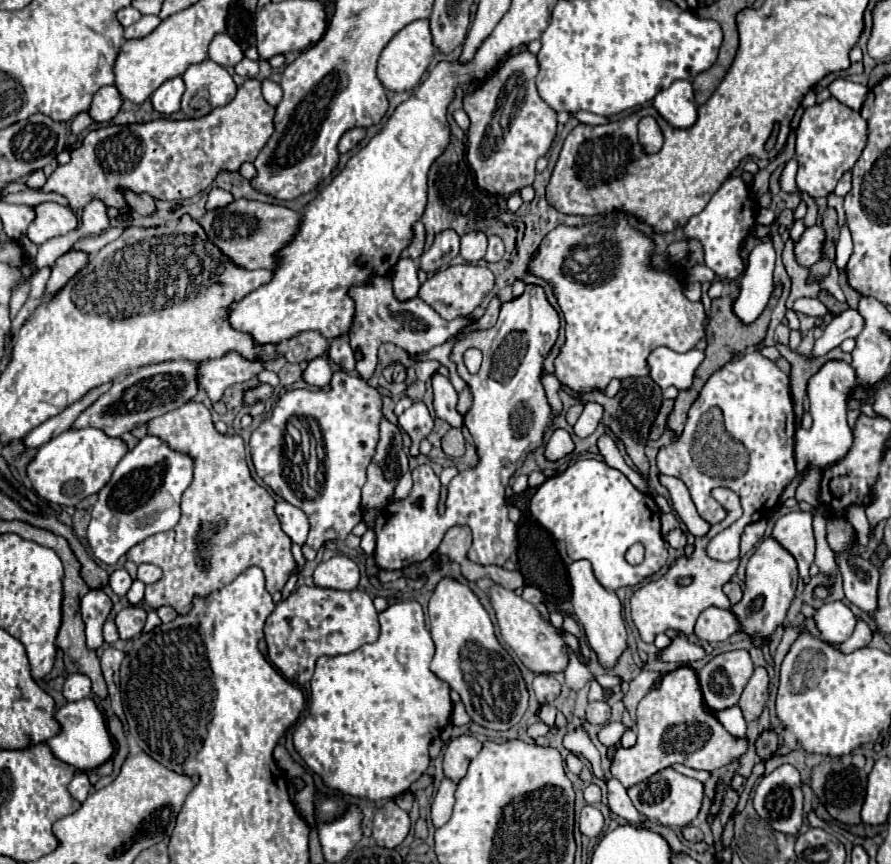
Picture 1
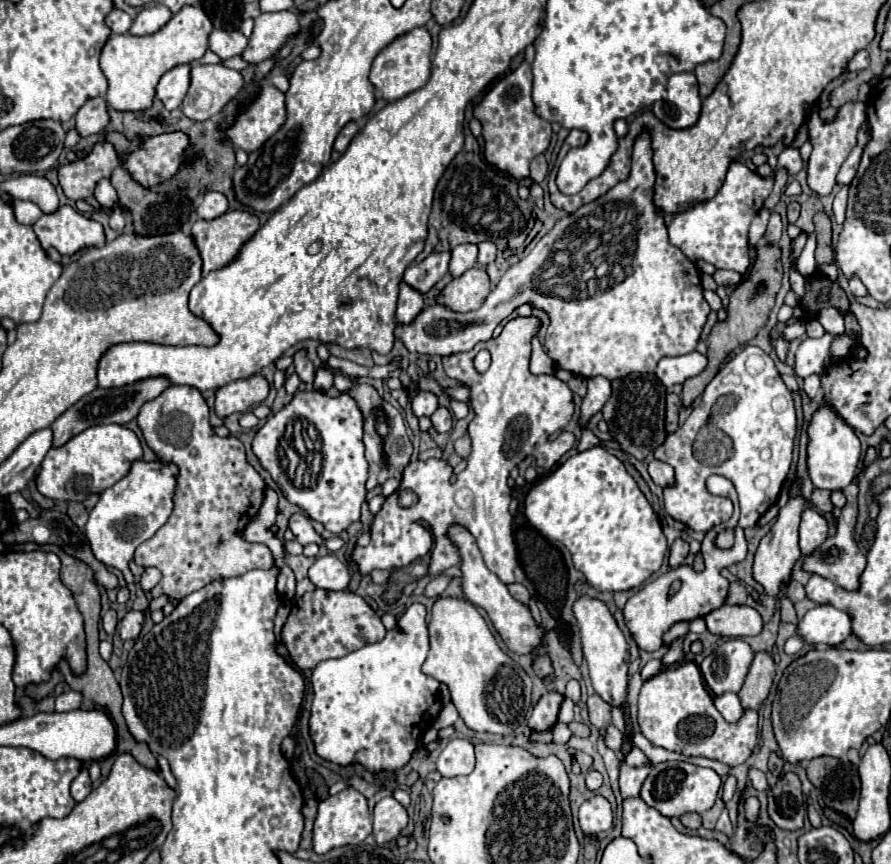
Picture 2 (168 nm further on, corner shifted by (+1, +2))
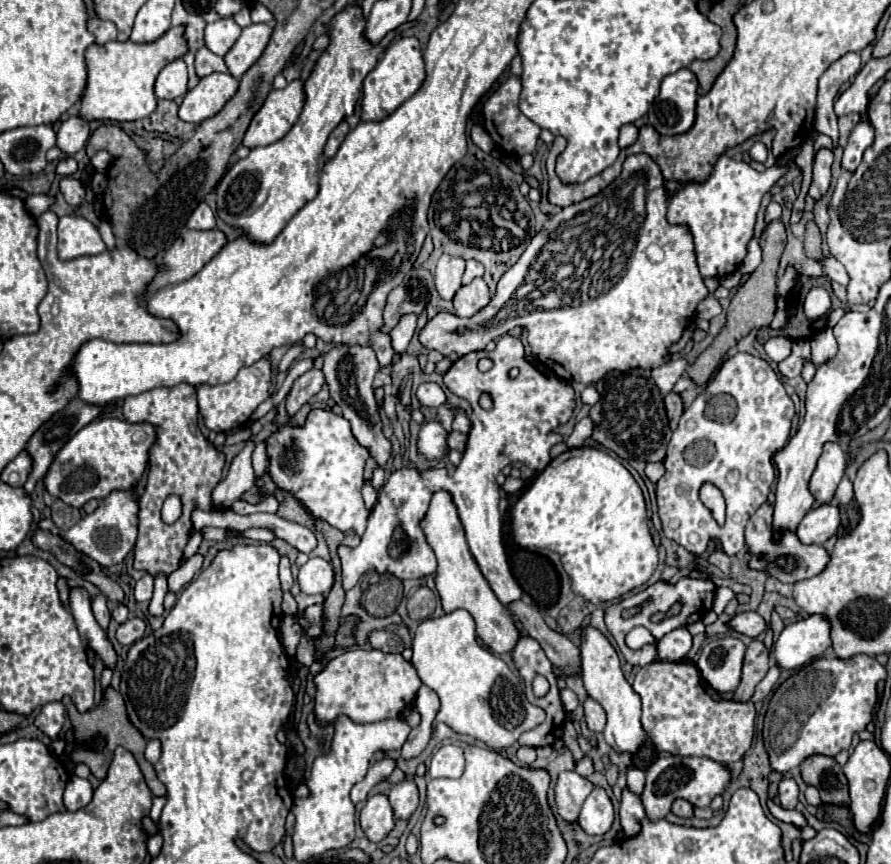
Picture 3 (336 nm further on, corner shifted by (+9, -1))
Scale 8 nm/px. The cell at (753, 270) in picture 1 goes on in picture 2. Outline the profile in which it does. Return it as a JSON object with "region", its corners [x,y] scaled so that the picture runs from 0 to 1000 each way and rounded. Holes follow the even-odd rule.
{"region":[[[868,244],[865,253],[863,253],[863,263],[861,263],[861,281],[872,281],[877,274],[877,267],[879,267],[877,251],[874,251],[874,247]]]}

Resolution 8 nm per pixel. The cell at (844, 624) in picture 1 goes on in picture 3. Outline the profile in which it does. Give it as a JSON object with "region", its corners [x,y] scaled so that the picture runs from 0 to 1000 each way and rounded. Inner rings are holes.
{"region":[[[910,711],[883,722],[870,743],[870,764],[877,773],[899,773],[919,762],[933,748],[930,715]]]}

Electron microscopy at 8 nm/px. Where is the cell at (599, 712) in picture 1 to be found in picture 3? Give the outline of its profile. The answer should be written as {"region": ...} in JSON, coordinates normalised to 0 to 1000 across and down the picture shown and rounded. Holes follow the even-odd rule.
{"region":[[[659,808],[654,813],[654,819],[657,819],[657,836],[661,840],[663,847],[675,847],[679,843],[679,822],[666,810],[666,808]]]}

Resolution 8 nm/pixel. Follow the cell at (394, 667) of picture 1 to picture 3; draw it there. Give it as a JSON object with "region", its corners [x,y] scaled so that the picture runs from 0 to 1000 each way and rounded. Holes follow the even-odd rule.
{"region":[[[389,752],[365,766],[363,775],[351,785],[354,792],[354,833],[360,843],[376,838],[380,829],[389,829],[401,838],[450,831],[450,822],[461,822],[473,787],[450,757],[428,752]]]}

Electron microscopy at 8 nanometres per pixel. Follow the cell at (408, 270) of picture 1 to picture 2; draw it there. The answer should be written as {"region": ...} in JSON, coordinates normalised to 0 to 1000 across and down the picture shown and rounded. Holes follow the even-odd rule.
{"region":[[[450,328],[448,348],[446,348],[446,372],[448,372],[448,376],[461,376],[466,372],[466,367],[475,360],[475,355],[477,355],[475,344],[468,341],[468,337],[464,337],[459,330]]]}

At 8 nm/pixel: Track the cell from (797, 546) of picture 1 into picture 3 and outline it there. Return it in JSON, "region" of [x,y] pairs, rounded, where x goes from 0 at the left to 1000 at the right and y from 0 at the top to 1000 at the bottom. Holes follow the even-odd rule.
{"region":[[[924,583],[910,590],[895,611],[895,623],[899,630],[924,630],[944,609],[944,597],[937,586]]]}

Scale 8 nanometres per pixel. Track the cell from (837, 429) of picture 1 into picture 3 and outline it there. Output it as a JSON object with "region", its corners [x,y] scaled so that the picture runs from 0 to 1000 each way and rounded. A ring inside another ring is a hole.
{"region":[[[928,512],[924,516],[924,523],[908,558],[908,567],[915,574],[917,583],[928,583],[937,574],[937,567],[944,553],[948,551],[948,539],[951,539],[948,521],[939,512]]]}

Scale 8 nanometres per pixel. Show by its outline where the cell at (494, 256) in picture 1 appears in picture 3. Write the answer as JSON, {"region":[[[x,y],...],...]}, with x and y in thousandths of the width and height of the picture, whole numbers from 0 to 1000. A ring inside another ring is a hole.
{"region":[[[524,301],[524,313],[522,313],[522,317],[520,317],[520,326],[522,329],[526,329],[531,322],[535,322],[535,319],[542,319],[542,308],[540,308],[540,303],[535,303],[535,301]]]}

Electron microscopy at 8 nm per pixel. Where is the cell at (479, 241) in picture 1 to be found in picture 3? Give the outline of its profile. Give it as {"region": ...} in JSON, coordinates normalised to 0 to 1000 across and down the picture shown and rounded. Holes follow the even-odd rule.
{"region":[[[497,294],[490,303],[490,313],[488,313],[488,331],[490,338],[495,340],[495,345],[506,347],[513,338],[513,333],[517,331],[517,319],[522,315],[522,301],[520,299],[511,299],[504,294]]]}

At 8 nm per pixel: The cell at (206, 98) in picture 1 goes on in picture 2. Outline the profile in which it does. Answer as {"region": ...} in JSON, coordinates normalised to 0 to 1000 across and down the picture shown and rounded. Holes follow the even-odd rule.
{"region":[[[223,75],[214,80],[214,101],[203,119],[203,128],[217,140],[230,140],[250,128],[250,124],[273,103],[268,82],[250,75]]]}

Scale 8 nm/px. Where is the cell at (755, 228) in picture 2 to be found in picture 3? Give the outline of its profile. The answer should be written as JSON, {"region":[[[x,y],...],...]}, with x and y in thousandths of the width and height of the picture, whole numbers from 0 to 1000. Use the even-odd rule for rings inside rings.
{"region":[[[845,273],[845,275],[841,278],[838,296],[836,296],[836,301],[834,301],[834,306],[832,306],[829,315],[832,315],[832,317],[843,317],[852,306],[854,306],[854,287],[852,287],[850,275]]]}

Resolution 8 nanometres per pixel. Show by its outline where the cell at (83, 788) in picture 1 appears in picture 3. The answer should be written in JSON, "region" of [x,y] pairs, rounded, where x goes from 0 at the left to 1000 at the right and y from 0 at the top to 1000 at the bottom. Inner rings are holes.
{"region":[[[80,898],[80,903],[75,905],[75,912],[73,912],[73,935],[77,940],[86,940],[91,935],[95,935],[104,924],[104,912],[100,907],[100,903],[93,903],[89,898]]]}

